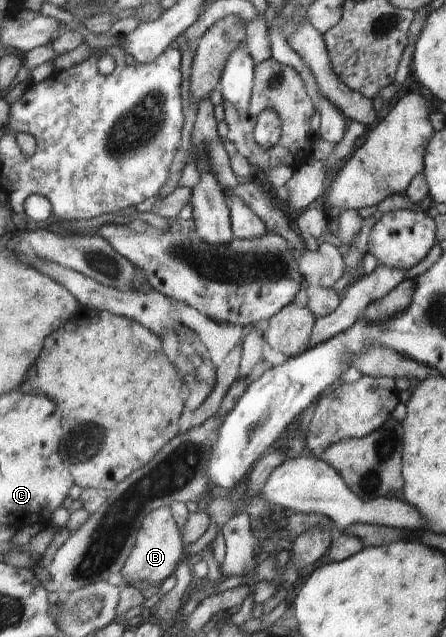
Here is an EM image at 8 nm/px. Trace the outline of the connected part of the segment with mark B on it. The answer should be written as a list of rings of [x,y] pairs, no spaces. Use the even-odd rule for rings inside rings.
[[[170,505],[152,510],[142,520],[141,528],[137,531],[136,543],[130,552],[129,558],[119,572],[119,580],[142,580],[151,584],[160,585],[167,576],[173,575],[183,556],[183,544],[177,523],[171,515]]]

